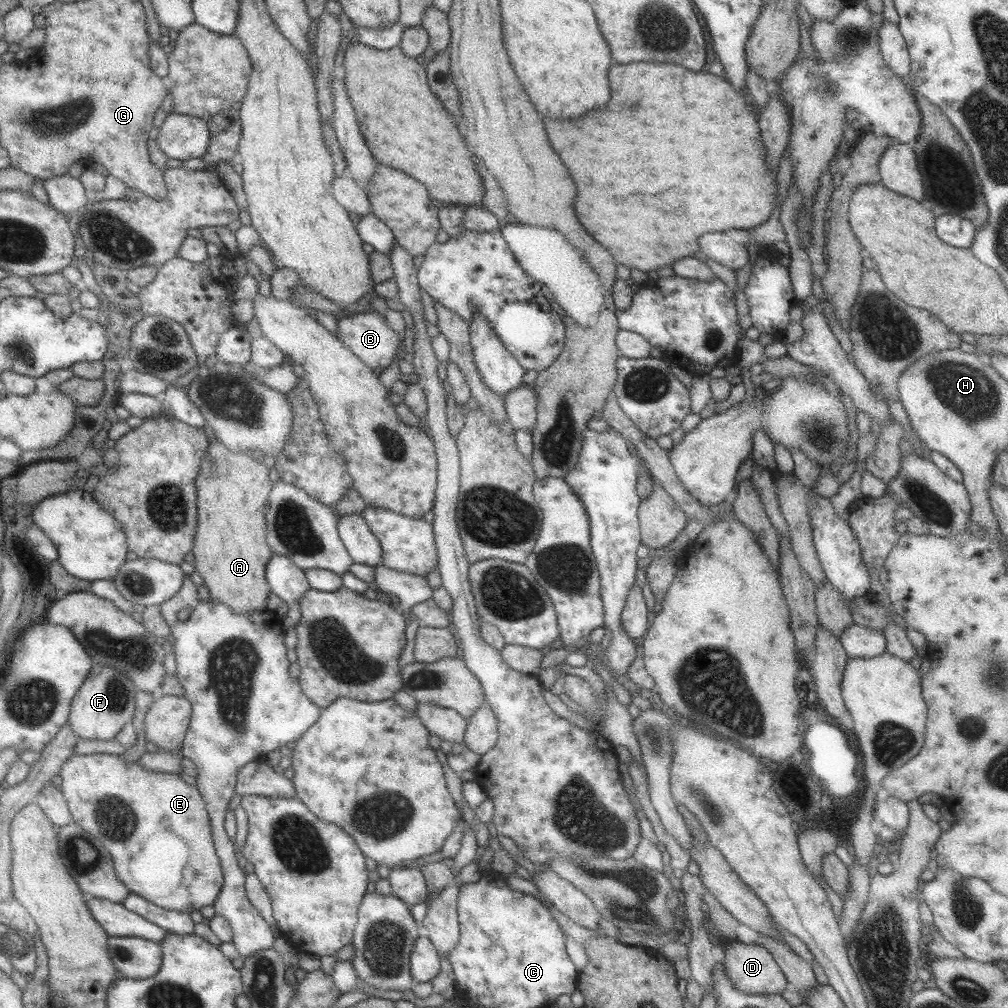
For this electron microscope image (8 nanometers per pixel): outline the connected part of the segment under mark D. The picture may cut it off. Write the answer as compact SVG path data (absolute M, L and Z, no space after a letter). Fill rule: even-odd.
M732 940L724 949L722 965L734 989L744 994L782 995L788 988L789 980L767 948Z

